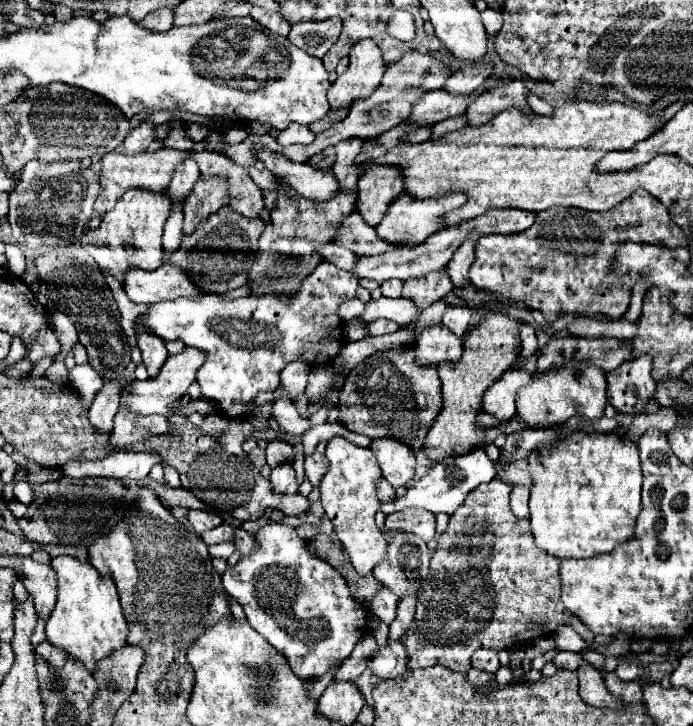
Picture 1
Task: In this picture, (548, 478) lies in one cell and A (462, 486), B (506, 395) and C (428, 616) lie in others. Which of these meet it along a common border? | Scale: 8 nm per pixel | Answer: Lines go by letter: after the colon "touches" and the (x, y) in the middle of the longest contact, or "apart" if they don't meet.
A: apart
B: apart
C: touches (539, 547)

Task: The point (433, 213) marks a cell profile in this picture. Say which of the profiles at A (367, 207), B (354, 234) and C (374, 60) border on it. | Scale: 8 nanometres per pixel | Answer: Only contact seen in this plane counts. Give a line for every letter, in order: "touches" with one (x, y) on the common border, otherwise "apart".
A: touches (387, 208)
B: touches (383, 238)
C: apart

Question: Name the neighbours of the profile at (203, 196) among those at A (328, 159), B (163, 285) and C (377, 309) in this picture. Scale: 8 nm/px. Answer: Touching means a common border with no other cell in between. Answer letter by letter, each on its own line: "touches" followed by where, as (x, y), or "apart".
A: apart
B: apart
C: apart

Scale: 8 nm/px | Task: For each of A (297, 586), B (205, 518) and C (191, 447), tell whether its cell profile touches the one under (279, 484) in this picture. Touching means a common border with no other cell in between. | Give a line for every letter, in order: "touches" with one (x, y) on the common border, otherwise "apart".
A: apart
B: apart
C: touches (279, 493)

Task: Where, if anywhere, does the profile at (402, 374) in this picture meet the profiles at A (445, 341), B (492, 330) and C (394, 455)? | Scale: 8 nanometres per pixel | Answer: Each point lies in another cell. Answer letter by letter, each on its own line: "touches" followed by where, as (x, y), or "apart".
A: touches (417, 364)
B: touches (441, 406)
C: touches (396, 439)

